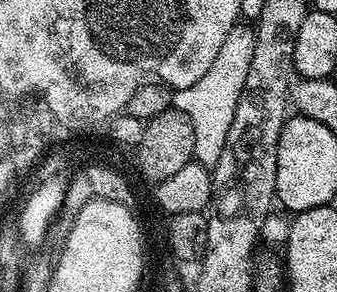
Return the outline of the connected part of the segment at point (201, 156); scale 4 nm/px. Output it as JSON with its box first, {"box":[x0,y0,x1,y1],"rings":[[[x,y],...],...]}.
{"box":[173,32,253,167],"rings":[[[253,32],[229,33],[220,46],[220,55],[216,55],[216,60],[201,77],[200,83],[192,83],[192,87],[184,87],[173,94],[173,108],[184,111],[184,115],[192,119],[192,131],[196,131],[194,160],[201,165],[212,167],[220,159],[220,151],[224,151],[228,127],[232,127],[232,115],[236,115],[236,103],[240,103],[244,79],[248,79],[248,67],[252,67],[253,50]]]}

